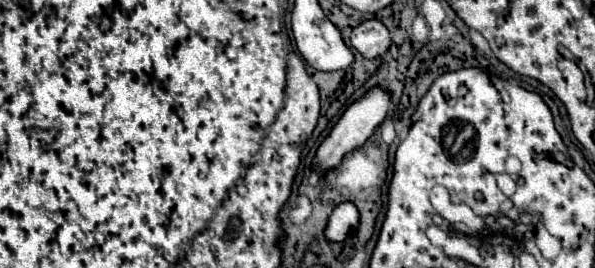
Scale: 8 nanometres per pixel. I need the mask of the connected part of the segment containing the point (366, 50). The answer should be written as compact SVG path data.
M369 19L363 21L361 25L357 25L351 33L351 45L367 59L379 57L383 55L389 45L391 45L391 37L387 27L379 21L379 19Z

